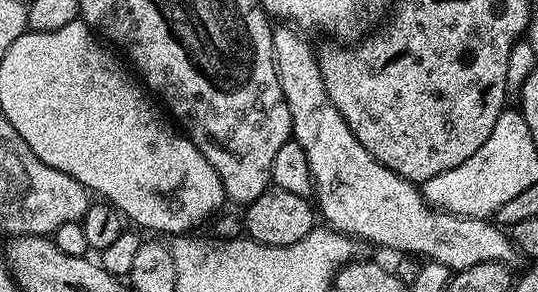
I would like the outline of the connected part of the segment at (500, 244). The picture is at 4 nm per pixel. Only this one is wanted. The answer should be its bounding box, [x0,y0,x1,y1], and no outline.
[272,25,518,273]

